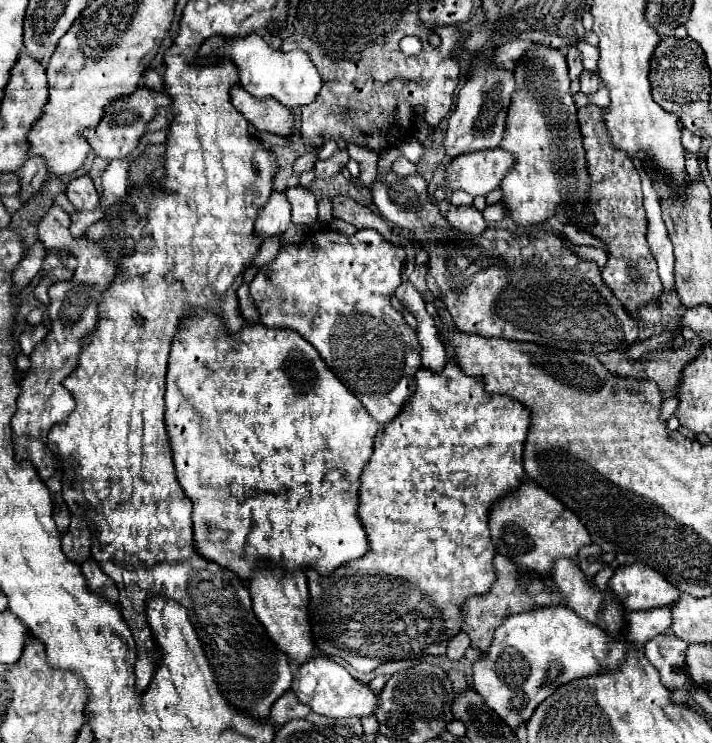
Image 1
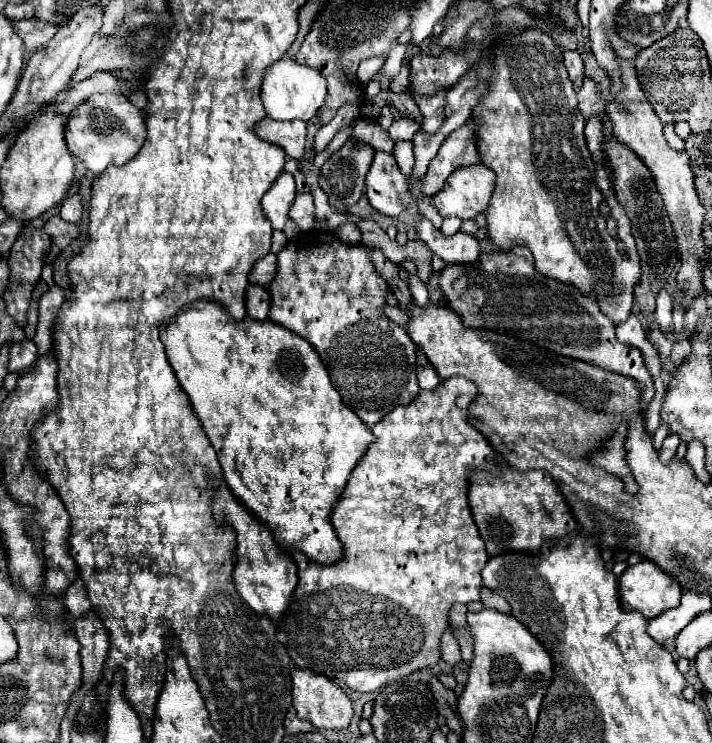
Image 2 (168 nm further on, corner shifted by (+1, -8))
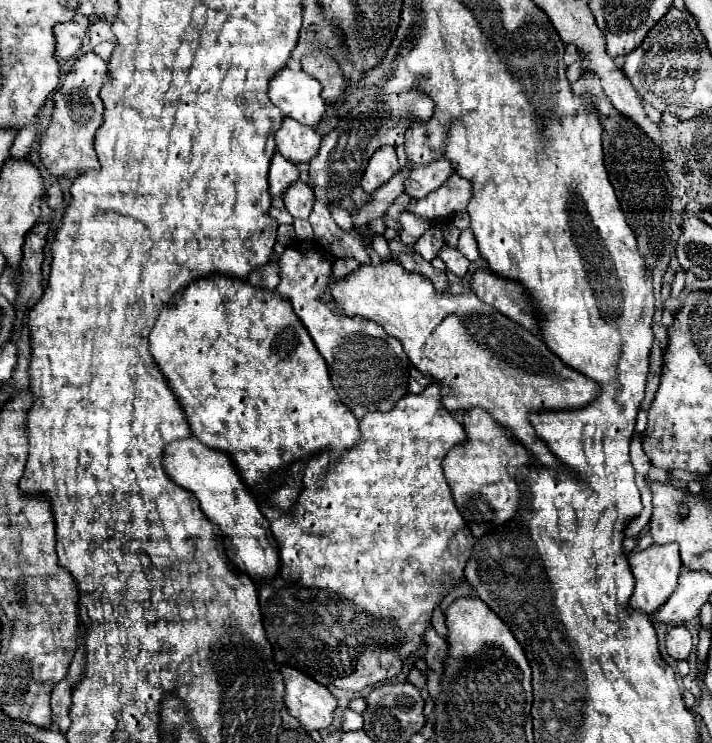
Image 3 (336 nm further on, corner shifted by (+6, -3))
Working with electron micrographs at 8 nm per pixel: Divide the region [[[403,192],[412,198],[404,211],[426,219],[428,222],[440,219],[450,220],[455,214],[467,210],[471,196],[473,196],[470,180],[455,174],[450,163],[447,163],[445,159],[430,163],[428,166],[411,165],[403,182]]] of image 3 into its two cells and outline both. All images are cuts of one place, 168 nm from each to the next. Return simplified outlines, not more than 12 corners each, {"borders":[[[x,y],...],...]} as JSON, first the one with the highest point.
{"borders":[[[440,159],[411,165],[403,192],[419,200],[441,188],[454,173]],[[453,173],[404,211],[428,222],[467,210],[470,180]]]}

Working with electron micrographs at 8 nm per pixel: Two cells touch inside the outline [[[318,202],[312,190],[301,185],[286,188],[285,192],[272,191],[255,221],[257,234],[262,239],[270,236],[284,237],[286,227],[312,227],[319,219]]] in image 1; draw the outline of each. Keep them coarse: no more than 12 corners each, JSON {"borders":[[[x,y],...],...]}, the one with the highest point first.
{"borders":[[[290,187],[291,224],[318,220],[317,198],[309,188]],[[272,191],[255,229],[262,239],[284,237],[291,224],[285,192]]]}

